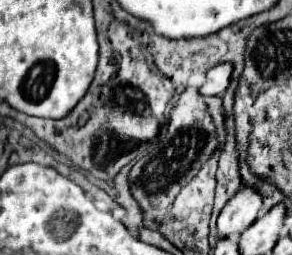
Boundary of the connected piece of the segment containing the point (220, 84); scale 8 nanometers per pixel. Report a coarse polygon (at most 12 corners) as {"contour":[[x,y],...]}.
{"contour":[[231,64],[207,72],[201,96],[219,96],[229,86]]}

